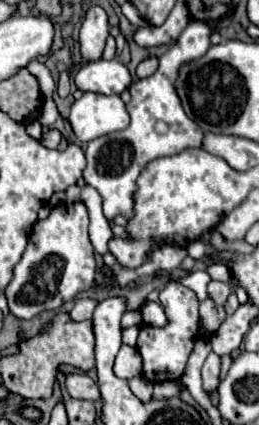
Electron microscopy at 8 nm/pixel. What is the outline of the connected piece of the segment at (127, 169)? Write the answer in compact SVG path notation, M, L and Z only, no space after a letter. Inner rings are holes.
M199 21L189 23L181 31L177 43L161 57L159 69L151 77L139 79L137 83L129 87L131 101L125 105L131 117L129 127L123 131L113 131L109 135L97 137L87 145L85 149L87 167L83 171L83 179L87 185L95 187L97 193L101 195L103 215L107 219L113 219L117 215L131 217L135 181L149 161L157 157L181 153L183 149L189 149L189 147L199 147L199 141L203 139L203 131L183 113L173 81L175 81L175 69L179 69L183 61L193 61L195 57L201 57L203 53L207 53L211 45L209 35L211 35L211 29L205 23L199 23ZM155 121L165 121L169 125L169 131L165 135L159 135L155 131Z

